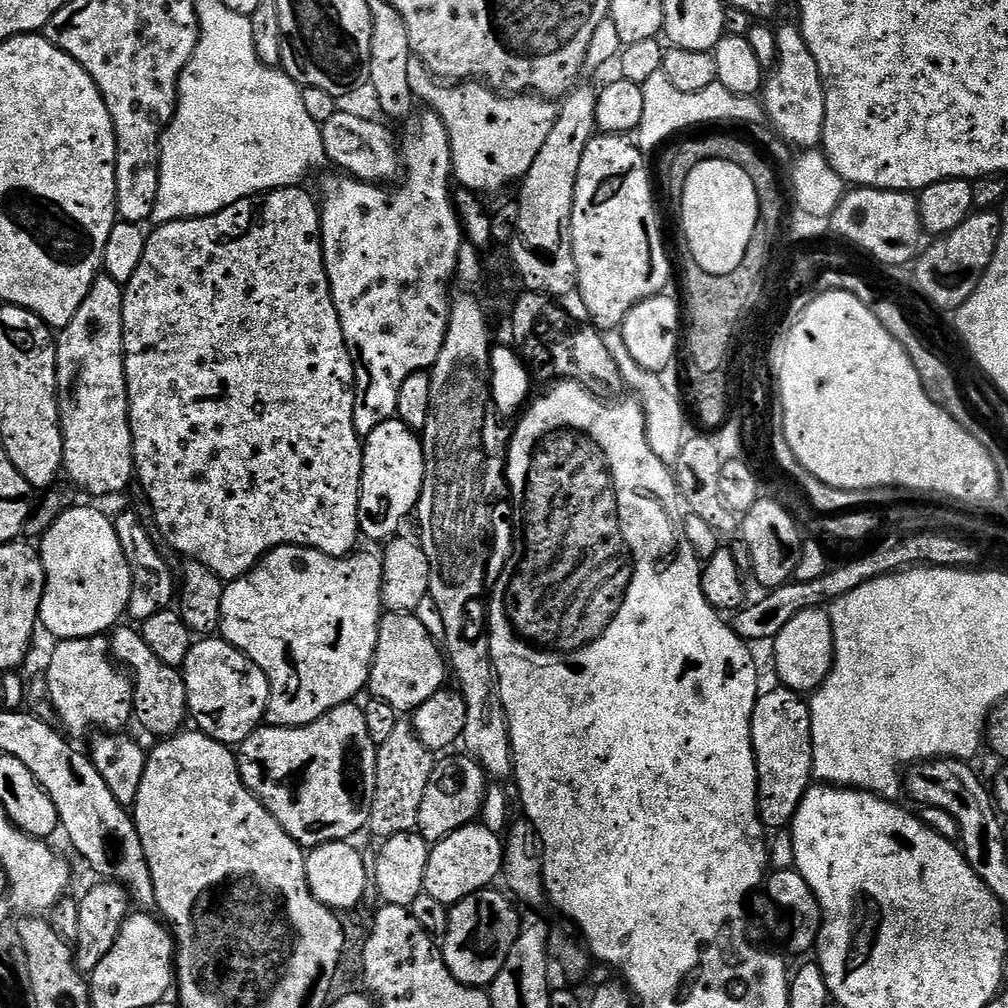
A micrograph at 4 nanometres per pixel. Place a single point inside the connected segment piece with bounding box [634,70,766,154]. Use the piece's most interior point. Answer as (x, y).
(667, 111)

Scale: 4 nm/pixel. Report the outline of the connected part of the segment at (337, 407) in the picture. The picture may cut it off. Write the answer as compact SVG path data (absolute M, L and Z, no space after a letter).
M297 186L297 187L295 187L295 188L275 188L275 190L273 190L273 192L265 192L265 193L263 193L263 194L261 194L261 195L259 195L259 196L247 196L247 197L246 197L246 198L242 198L242 199L241 199L241 200L239 200L239 201L238 201L238 202L234 202L234 203L233 203L233 204L231 204L231 205L230 205L230 206L226 206L226 207L225 207L225 208L223 208L223 209L222 209L222 211L220 211L220 212L215 212L215 213L214 213L214 214L210 214L210 215L209 215L209 216L194 216L194 217L191 217L191 218L189 218L189 219L186 219L186 220L175 220L175 221L174 221L174 222L170 222L170 223L169 223L169 224L161 224L161 225L159 225L159 226L156 226L156 227L153 227L153 228L152 228L152 229L151 229L151 230L152 230L152 231L153 231L153 232L151 232L151 231L149 231L149 232L148 232L148 233L147 233L147 237L148 237L148 241L147 241L147 242L146 242L146 250L145 250L145 251L144 251L144 253L143 253L143 254L142 254L142 262L141 262L141 263L140 263L140 265L139 265L139 266L138 266L138 270L134 270L134 278L130 278L130 282L129 282L129 283L128 283L128 284L125 284L125 285L123 285L123 290L124 290L124 305L123 305L123 306L122 306L122 326L123 326L123 327L124 327L124 369L125 369L125 370L126 370L126 386L127 386L127 387L128 387L128 421L129 421L129 422L130 422L130 430L131 430L131 431L132 431L132 457L133 457L133 458L134 458L134 462L135 462L135 463L136 463L136 467L135 467L135 469L134 469L134 472L135 472L135 475L136 475L136 476L137 476L137 477L138 477L138 484L139 484L139 480L140 480L140 484L141 484L141 486L142 486L142 487L144 487L144 492L145 492L145 494L146 494L146 495L148 495L148 504L149 504L149 506L150 506L150 507L152 507L152 516L153 516L153 518L154 518L154 519L156 519L156 524L157 524L157 526L158 526L158 527L160 527L160 532L161 532L161 534L162 534L162 535L164 535L164 540L165 540L165 542L166 542L166 543L168 543L168 544L169 544L169 546L170 546L170 547L172 547L172 548L173 548L173 550L174 550L174 551L176 551L176 552L181 552L181 554L182 554L182 555L181 555L181 557L184 557L184 558L187 558L187 559L189 559L189 560L196 560L196 561L198 561L198 562L199 562L199 563L200 563L200 564L201 564L201 565L202 565L202 566L206 566L206 567L207 567L207 568L209 568L209 570L210 570L210 571L211 571L211 572L212 572L212 573L214 573L214 574L215 574L215 575L216 575L216 576L219 576L219 577L220 577L220 579L221 579L221 580L223 580L223 581L225 581L225 582L231 582L231 581L233 581L233 580L236 580L236 579L237 579L237 578L239 578L239 577L240 577L240 576L247 576L247 575L248 575L248 573L249 573L249 572L251 572L251 571L252 571L252 569L253 569L253 568L255 568L255 567L256 567L256 565L257 565L257 564L259 564L259 563L260 563L260 561L261 561L261 560L263 560L263 558L264 558L264 555L265 555L265 554L267 554L267 553L268 553L268 552L270 552L270 551L272 551L272 549L273 549L273 548L282 548L282 547L284 547L284 545L286 545L286 544L297 544L297 546L298 546L298 547L300 547L300 548L313 548L313 549L314 549L314 550L318 550L318 551L319 551L319 552L321 552L321 553L322 553L322 554L326 554L326 555L327 555L327 556L338 556L338 557L341 557L341 558L343 558L343 557L345 557L345 556L347 556L347 555L349 555L349 553L351 553L351 552L352 552L352 551L353 551L353 549L355 549L355 548L352 548L352 547L354 547L354 546L355 546L355 544L356 544L356 539L358 539L358 538L359 538L359 539L361 539L361 536L362 536L362 533L361 533L361 530L360 530L360 519L359 519L359 518L358 518L358 498L359 498L359 497L360 497L360 479L361 479L361 478L362 478L362 466L363 466L363 465L364 465L364 450L363 450L363 447L362 447L362 438L361 438L361 437L360 437L360 436L359 436L359 434L357 434L357 433L356 433L356 431L355 431L355 430L354 430L354 402L355 402L355 401L356 401L356 389L355 389L355 386L356 386L356 375L355 375L355 374L354 374L354 366L353 366L353 365L352 365L352 359L351 359L351 358L350 358L350 354L349 354L349 353L348 353L348 347L347 347L347 346L346 346L346 342L345 342L345 341L344 341L344 335L343 335L343 334L342 334L342 326L341 326L341 325L340 325L340 319L339 319L339 318L338 318L338 310L337 310L337 309L336 309L336 307L335 307L335 306L334 306L334 302L333 302L333 301L332 301L332 291L331 291L331 290L330 290L330 286L329 286L329 285L328 285L328 275L327 275L327 274L326 274L326 270L325 270L325 269L324 269L324 243L323 243L323 242L321 242L321 240L320 240L320 213L321 213L321 211L322 211L322 208L321 208L321 205L320 205L320 204L319 204L319 203L318 203L318 200L317 200L317 197L316 197L316 200L315 200L315 198L314 198L314 197L312 197L312 196L311 196L311 194L310 194L310 193L308 193L308 192L307 192L307 190L306 190L306 189L304 189L304 186Z

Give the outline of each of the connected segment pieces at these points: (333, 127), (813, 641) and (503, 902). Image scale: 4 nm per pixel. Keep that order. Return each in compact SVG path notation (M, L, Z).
M338 110L330 122L326 122L320 129L324 154L329 161L337 164L337 169L347 175L364 180L367 184L387 185L401 175L402 152L398 147L398 136L395 136L387 123L379 124L376 120L367 120L364 116L355 116L352 112Z
M824 608L802 610L786 627L782 634L771 641L772 656L776 659L776 672L780 675L779 683L791 692L811 694L820 687L832 669L834 658L834 634L832 617Z
M492 886L483 888L450 908L448 934L443 937L442 951L450 974L463 984L491 985L498 970L502 970L510 946L514 946L522 927L521 913L516 913L517 905L503 891L495 892L494 889Z

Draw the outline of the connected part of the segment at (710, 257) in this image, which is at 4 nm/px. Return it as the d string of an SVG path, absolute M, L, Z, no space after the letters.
M702 160L697 162L690 170L690 178L686 178L684 183L684 191L679 193L680 200L680 224L684 227L684 240L688 243L687 251L693 260L698 262L698 266L707 276L725 276L730 274L730 270L738 270L740 264L746 258L746 250L752 241L752 235L756 229L756 223L760 220L760 199L754 190L754 182L750 182L750 174L746 174L746 170L742 170L742 166L734 166L734 162L729 160Z

